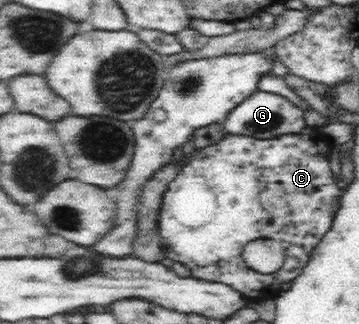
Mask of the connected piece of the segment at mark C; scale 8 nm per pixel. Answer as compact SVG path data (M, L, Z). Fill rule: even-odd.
M314 133L279 135L270 139L255 137L228 137L199 152L189 152L176 177L164 193L159 219L160 248L163 256L184 263L195 279L212 283L226 283L247 300L265 300L280 294L282 283L298 279L310 253L326 235L332 225L334 211L341 189L336 186L329 164L331 146L319 140ZM257 239L273 239L280 242L285 252L285 263L275 273L257 273L248 268L242 259L246 243Z

